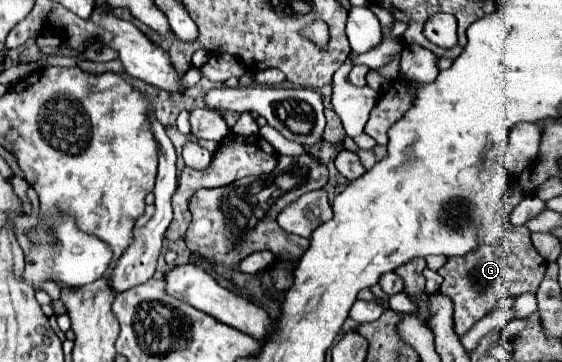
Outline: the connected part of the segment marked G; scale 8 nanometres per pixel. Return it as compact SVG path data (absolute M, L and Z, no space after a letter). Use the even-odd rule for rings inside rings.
M519 227L519 231L507 231L501 241L483 243L471 255L447 259L447 263L437 271L443 277L443 285L439 291L443 295L449 295L455 303L453 329L457 337L465 335L479 319L489 315L503 297L515 297L527 291L535 293L545 275L545 267L545 259L535 251L527 227Z

